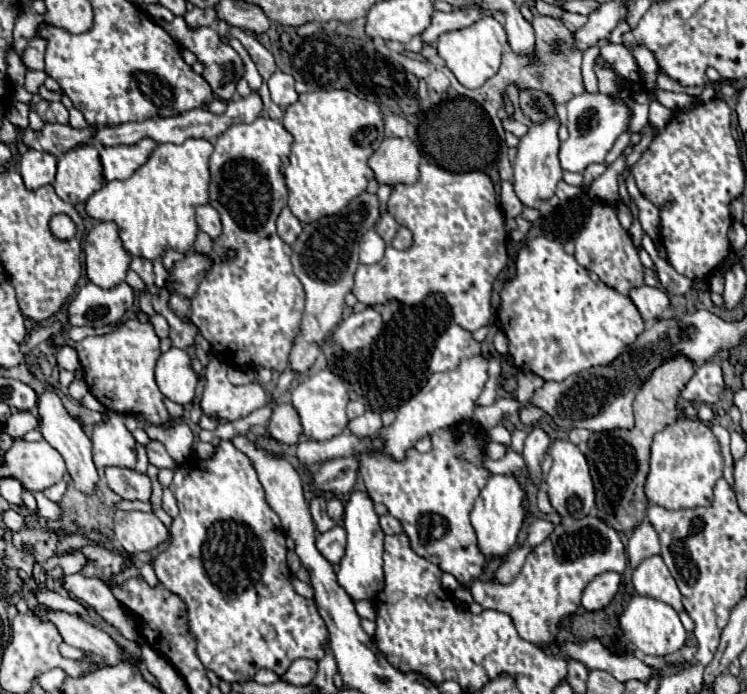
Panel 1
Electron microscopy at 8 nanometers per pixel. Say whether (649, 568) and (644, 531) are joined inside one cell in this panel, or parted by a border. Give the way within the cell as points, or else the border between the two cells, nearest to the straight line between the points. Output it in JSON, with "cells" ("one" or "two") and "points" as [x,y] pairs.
{"cells":"two","points":[[632,568],[638,566],[645,558],[652,557],[652,555],[660,554]]}

